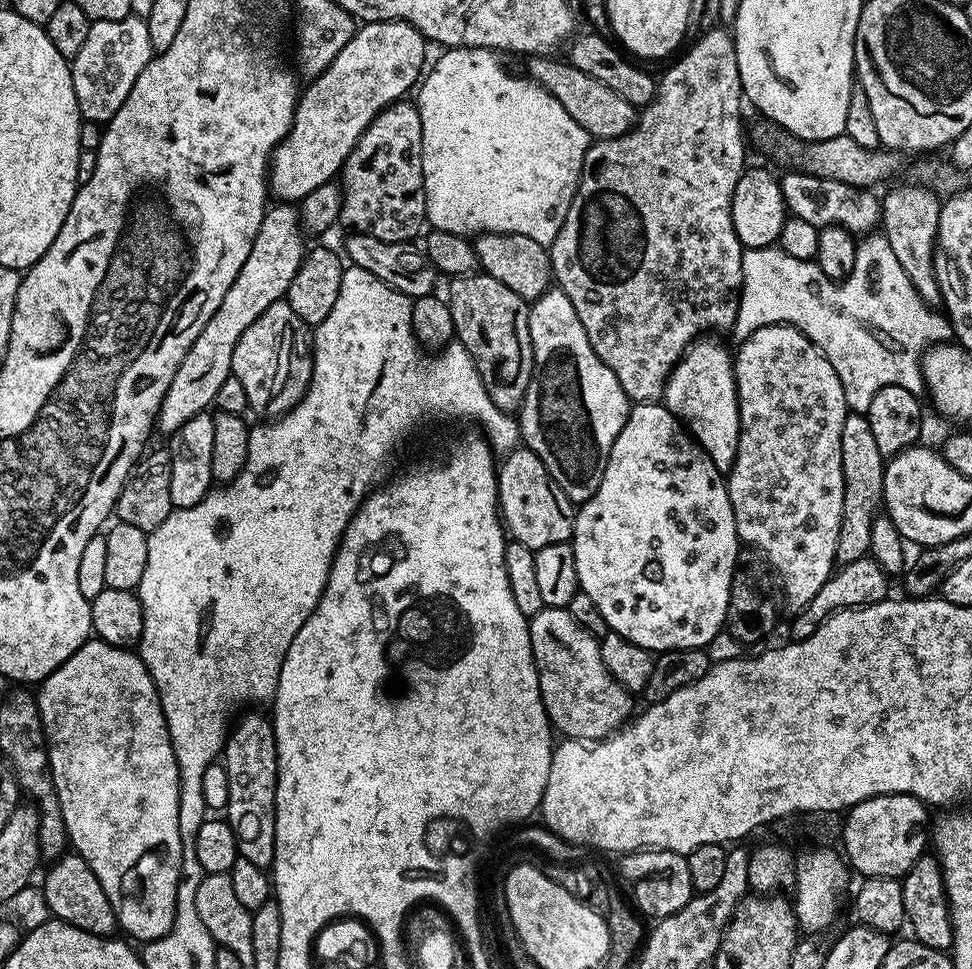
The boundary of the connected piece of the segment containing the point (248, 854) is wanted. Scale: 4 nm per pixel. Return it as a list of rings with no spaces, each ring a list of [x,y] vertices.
[[[248,710],[240,721],[231,725],[228,739],[224,741],[222,764],[228,775],[228,825],[234,830],[236,851],[246,862],[268,870],[274,858],[274,830],[276,829],[276,735],[272,721],[263,711]]]

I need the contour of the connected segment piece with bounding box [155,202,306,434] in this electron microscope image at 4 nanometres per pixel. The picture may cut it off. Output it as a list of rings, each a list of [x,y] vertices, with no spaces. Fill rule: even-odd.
[[[276,202],[265,211],[262,226],[258,226],[258,234],[254,238],[254,246],[250,246],[250,254],[246,254],[246,262],[242,262],[242,270],[238,270],[238,278],[234,278],[234,282],[230,282],[230,290],[226,290],[226,298],[222,298],[218,310],[214,310],[214,314],[210,314],[210,322],[206,322],[206,326],[202,326],[202,334],[198,334],[198,338],[194,338],[190,350],[186,350],[186,358],[182,358],[182,362],[174,374],[174,382],[170,382],[170,386],[162,398],[155,422],[155,427],[159,431],[161,428],[165,434],[174,433],[182,426],[182,422],[190,422],[190,418],[194,418],[194,414],[211,409],[215,405],[216,395],[222,382],[226,382],[226,378],[232,375],[234,346],[238,342],[238,338],[242,338],[246,326],[250,326],[250,322],[254,322],[254,318],[258,318],[258,314],[262,314],[262,310],[266,310],[266,306],[287,297],[290,282],[294,280],[294,274],[298,274],[298,266],[304,261],[306,251],[304,239],[306,236],[300,227],[300,213],[291,203]]]

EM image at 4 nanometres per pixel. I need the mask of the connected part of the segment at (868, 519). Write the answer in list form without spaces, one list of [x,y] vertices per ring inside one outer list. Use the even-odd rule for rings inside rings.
[[[849,414],[842,422],[842,526],[838,530],[837,565],[858,562],[872,551],[870,530],[882,508],[884,498],[884,466],[886,457],[880,453],[867,415]]]

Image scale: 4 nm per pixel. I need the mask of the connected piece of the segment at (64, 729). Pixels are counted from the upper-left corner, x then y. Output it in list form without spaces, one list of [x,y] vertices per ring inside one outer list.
[[[89,638],[82,647],[58,670],[54,670],[39,685],[40,692],[35,693],[36,705],[40,711],[40,721],[44,723],[44,737],[48,740],[48,761],[52,767],[54,790],[58,794],[58,806],[62,810],[62,822],[68,831],[69,845],[75,855],[80,856],[94,870],[94,878],[102,882],[102,890],[106,890],[106,898],[110,898],[110,906],[114,906],[117,925],[129,932],[133,941],[160,942],[174,926],[176,913],[176,895],[180,892],[180,878],[184,870],[184,843],[178,830],[178,806],[180,805],[180,767],[174,754],[172,739],[166,726],[164,711],[160,705],[160,695],[135,651],[110,646],[104,640]]]

